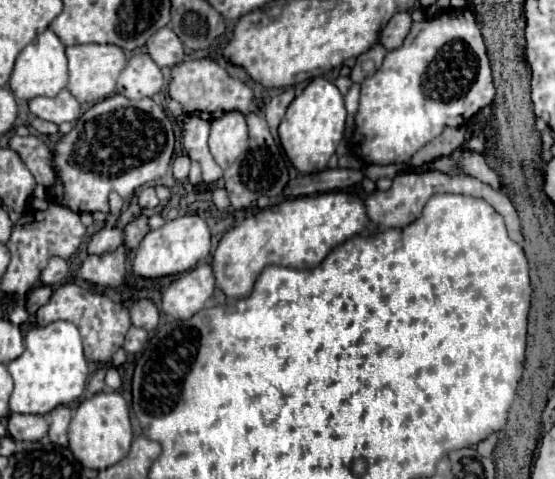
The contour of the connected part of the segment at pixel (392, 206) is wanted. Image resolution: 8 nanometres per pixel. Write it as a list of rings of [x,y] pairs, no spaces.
[[[426,169],[422,173],[414,173],[414,171],[402,171],[394,177],[392,181],[392,187],[388,191],[374,191],[372,195],[366,197],[366,211],[368,211],[368,217],[370,221],[374,221],[380,229],[392,229],[392,227],[406,227],[410,223],[414,223],[420,215],[422,215],[422,209],[424,205],[428,203],[428,199],[436,193],[462,193],[462,195],[472,195],[472,197],[482,197],[486,199],[506,221],[506,227],[508,227],[508,235],[510,239],[514,239],[516,243],[522,245],[522,233],[520,233],[520,219],[518,219],[518,213],[514,209],[514,205],[510,203],[510,199],[494,189],[492,185],[472,177],[472,175],[466,175],[466,173],[456,173],[456,175],[450,175],[450,173],[442,173],[438,169]]]

